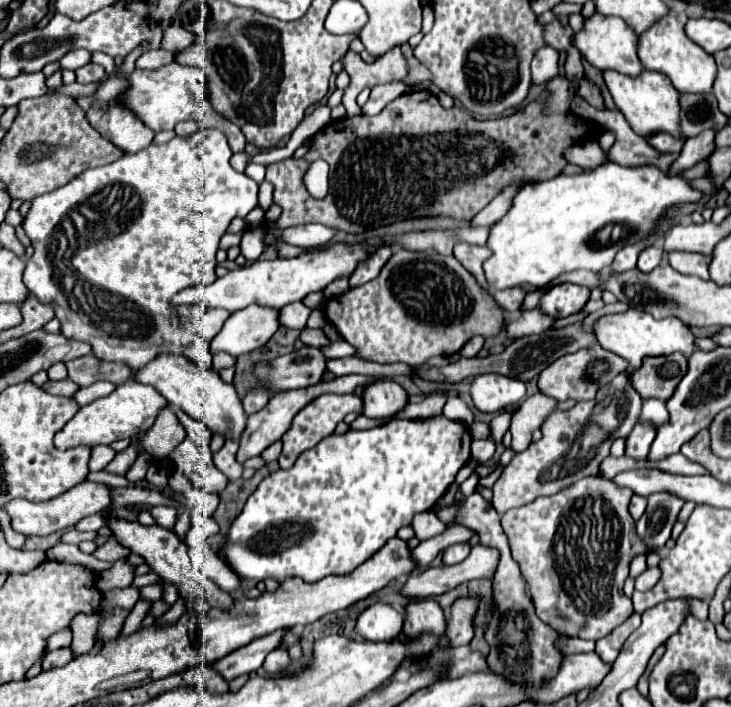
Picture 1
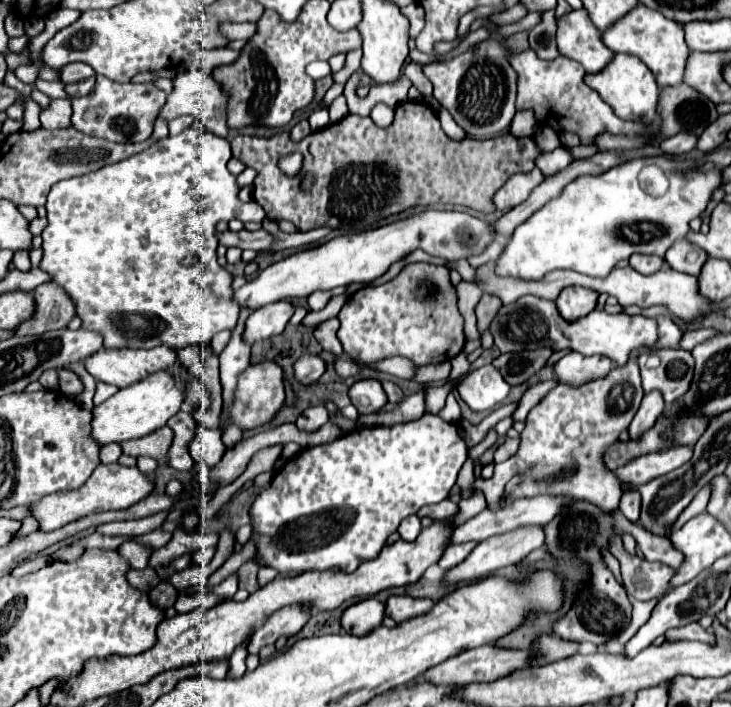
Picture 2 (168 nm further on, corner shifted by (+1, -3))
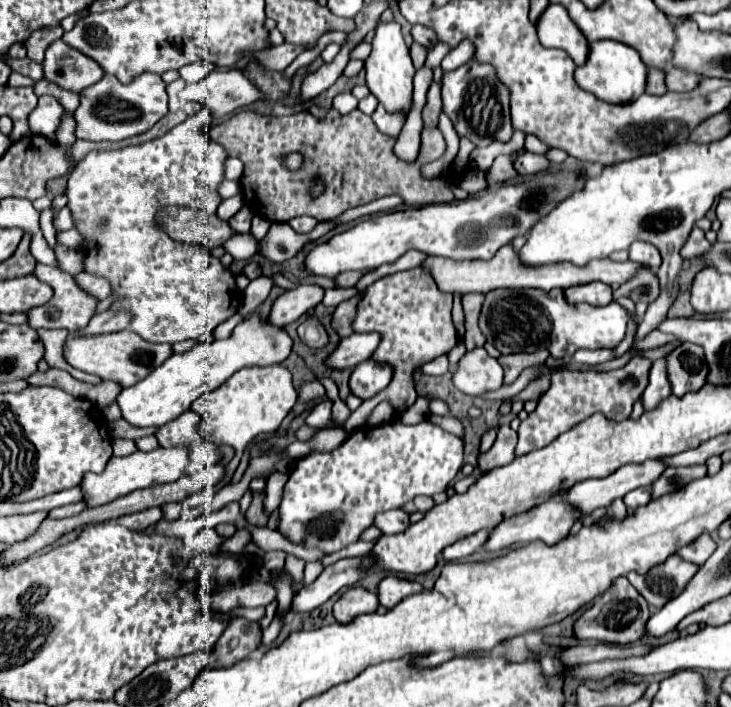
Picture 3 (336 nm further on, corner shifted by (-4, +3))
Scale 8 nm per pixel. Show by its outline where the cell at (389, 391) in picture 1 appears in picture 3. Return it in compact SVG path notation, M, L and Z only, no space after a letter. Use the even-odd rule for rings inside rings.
M368 359L358 367L354 367L350 375L350 389L356 397L364 401L384 391L390 379L392 379L392 367L386 367L384 363L374 363L372 359Z

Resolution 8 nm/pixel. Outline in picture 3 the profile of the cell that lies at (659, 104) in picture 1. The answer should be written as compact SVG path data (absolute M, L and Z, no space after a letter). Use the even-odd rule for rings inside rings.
M602 41L602 43L590 43L590 59L586 61L586 65L576 69L574 79L582 89L594 93L598 99L606 103L622 105L622 103L636 101L646 91L646 79L648 79L646 75L648 69L642 63L638 51L626 47L624 43Z

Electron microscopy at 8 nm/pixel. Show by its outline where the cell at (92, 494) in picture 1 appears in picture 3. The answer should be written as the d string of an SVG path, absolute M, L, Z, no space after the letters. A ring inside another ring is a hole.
M158 447L156 451L150 451L150 453L136 451L136 453L126 455L126 457L112 457L106 463L106 469L100 475L86 473L78 487L82 491L86 507L96 507L96 505L116 501L116 499L120 499L120 497L124 497L124 495L128 495L136 489L148 489L148 487L154 487L154 485L176 481L176 479L180 479L186 465L188 465L186 447L176 447L176 449Z

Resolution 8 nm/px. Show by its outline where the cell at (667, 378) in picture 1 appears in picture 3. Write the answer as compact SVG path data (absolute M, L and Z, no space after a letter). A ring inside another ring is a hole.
M682 343L670 351L666 355L666 375L676 397L698 391L706 383L706 361L702 347L694 343Z

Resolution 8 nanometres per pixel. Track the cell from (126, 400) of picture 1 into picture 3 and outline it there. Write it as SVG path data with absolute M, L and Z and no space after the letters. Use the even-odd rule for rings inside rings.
M256 315L238 323L228 339L212 341L212 343L196 343L190 351L178 355L170 355L160 367L156 367L148 377L126 387L118 393L116 403L122 411L122 419L126 419L134 427L160 427L168 421L176 419L204 393L220 387L232 373L250 365L270 365L282 363L292 349L292 339L282 327L270 327L270 323L262 323Z

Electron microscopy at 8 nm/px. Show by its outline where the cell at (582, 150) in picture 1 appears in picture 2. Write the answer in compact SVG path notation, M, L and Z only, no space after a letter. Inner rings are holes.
M559 147L551 153L543 153L541 157L537 157L537 169L541 173L545 173L545 177L559 173L569 163L573 163L573 157L569 155L569 151L565 147Z

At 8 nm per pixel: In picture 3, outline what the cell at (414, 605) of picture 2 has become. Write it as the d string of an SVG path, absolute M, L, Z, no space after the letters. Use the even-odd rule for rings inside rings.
M390 575L390 577L384 577L380 581L378 597L380 597L380 605L384 605L386 609L392 609L402 599L406 599L410 595L416 595L416 593L422 593L422 591L424 591L424 587L420 583L404 581L404 579L398 579L398 577Z

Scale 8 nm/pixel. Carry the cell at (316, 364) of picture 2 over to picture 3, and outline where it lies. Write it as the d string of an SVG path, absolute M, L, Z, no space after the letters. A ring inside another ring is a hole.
M354 333L350 337L344 337L334 353L326 357L326 367L330 369L346 369L356 367L358 363L372 357L374 347L378 345L380 335L378 333Z

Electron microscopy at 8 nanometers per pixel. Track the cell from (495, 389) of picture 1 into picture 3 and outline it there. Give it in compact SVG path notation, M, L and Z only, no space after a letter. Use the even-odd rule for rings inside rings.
M474 349L460 359L452 381L462 393L480 397L502 387L504 371L502 365L486 353L486 349Z

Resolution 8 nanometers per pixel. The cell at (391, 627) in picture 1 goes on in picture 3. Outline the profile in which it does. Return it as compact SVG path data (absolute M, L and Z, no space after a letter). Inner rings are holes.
M354 587L348 589L334 605L334 617L340 623L350 623L354 621L358 615L364 613L374 613L378 609L380 601L376 593L366 591L364 587Z

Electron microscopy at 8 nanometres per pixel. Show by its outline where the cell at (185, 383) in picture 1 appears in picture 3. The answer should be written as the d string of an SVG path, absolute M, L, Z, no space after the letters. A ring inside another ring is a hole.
M124 329L110 335L94 335L94 337L68 337L66 341L66 361L86 373L98 375L104 381L114 381L120 387L130 387L138 379L144 379L150 371L154 371L166 357L172 353L172 345L166 343L146 343L140 335Z

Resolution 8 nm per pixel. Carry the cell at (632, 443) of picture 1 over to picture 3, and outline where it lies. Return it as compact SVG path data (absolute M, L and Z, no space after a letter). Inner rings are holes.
M662 359L654 361L652 363L652 369L650 369L650 383L642 395L642 405L644 405L644 411L652 411L656 409L668 395L670 395L670 383L666 379L666 371L664 371L664 363Z

